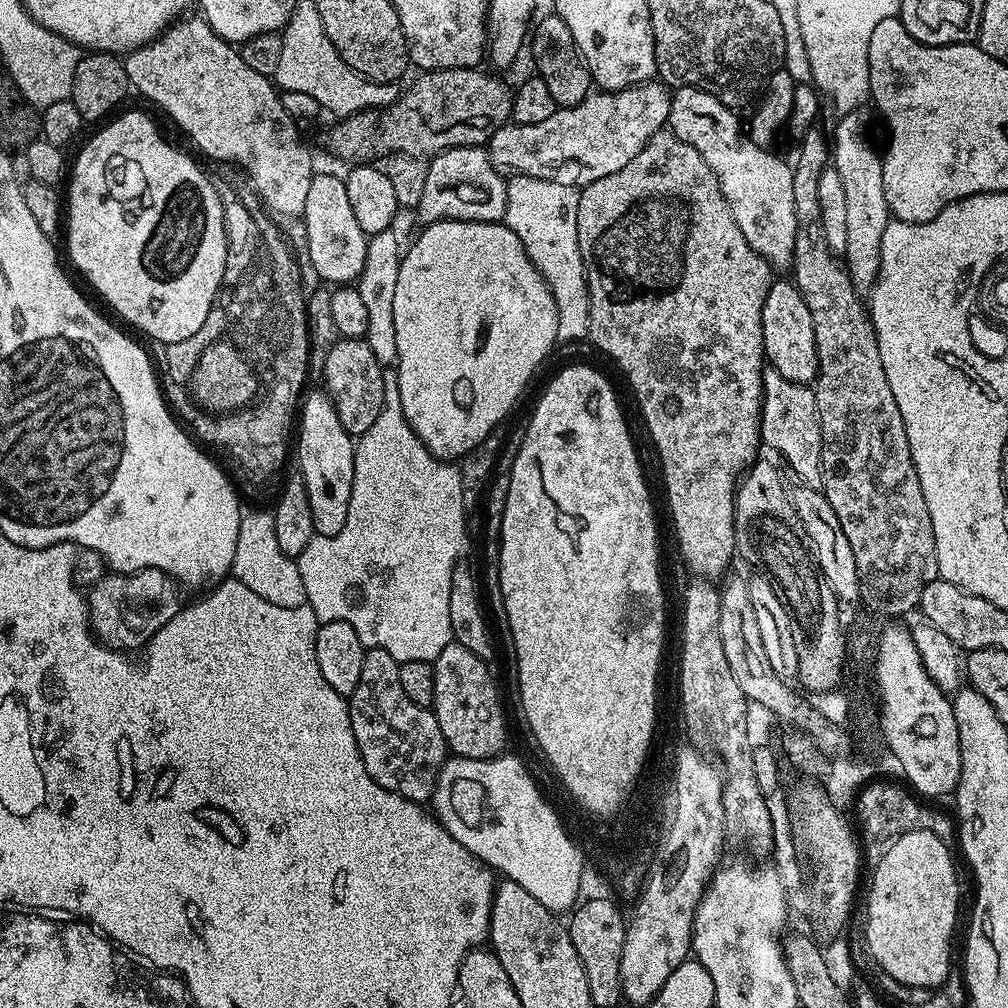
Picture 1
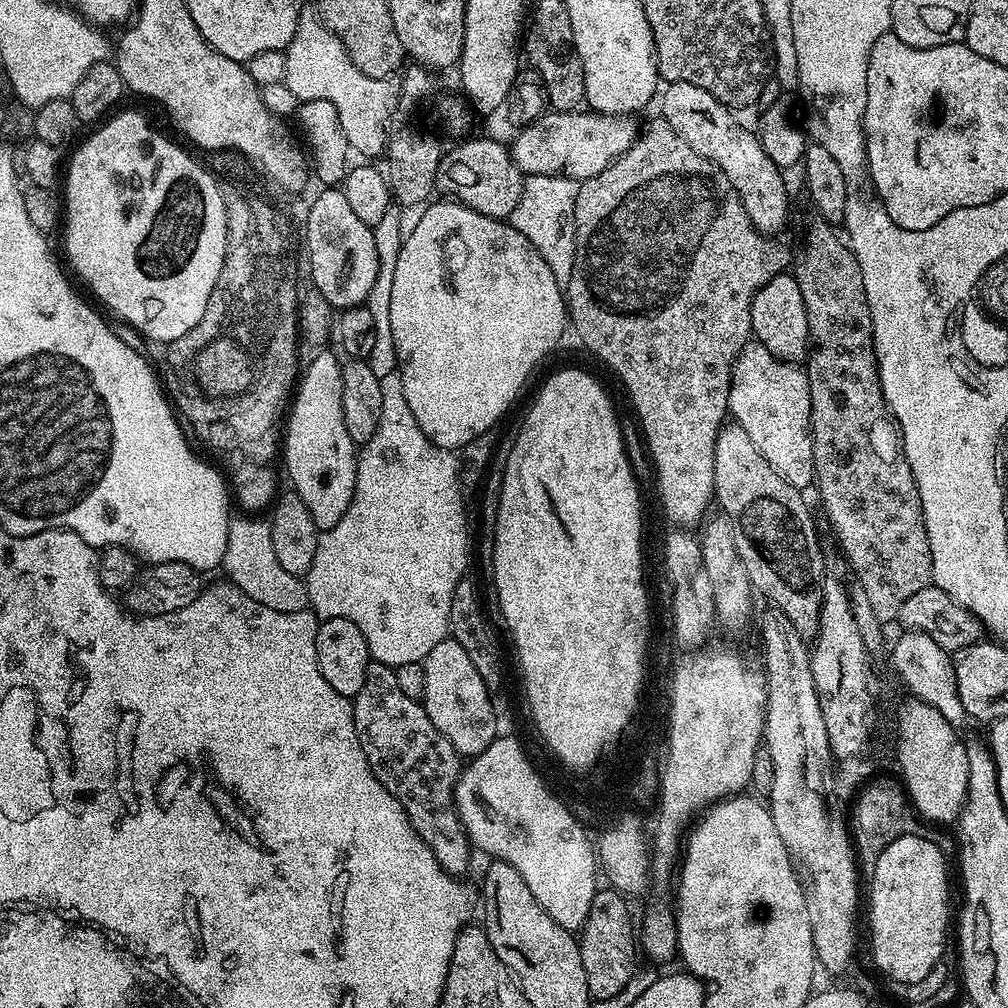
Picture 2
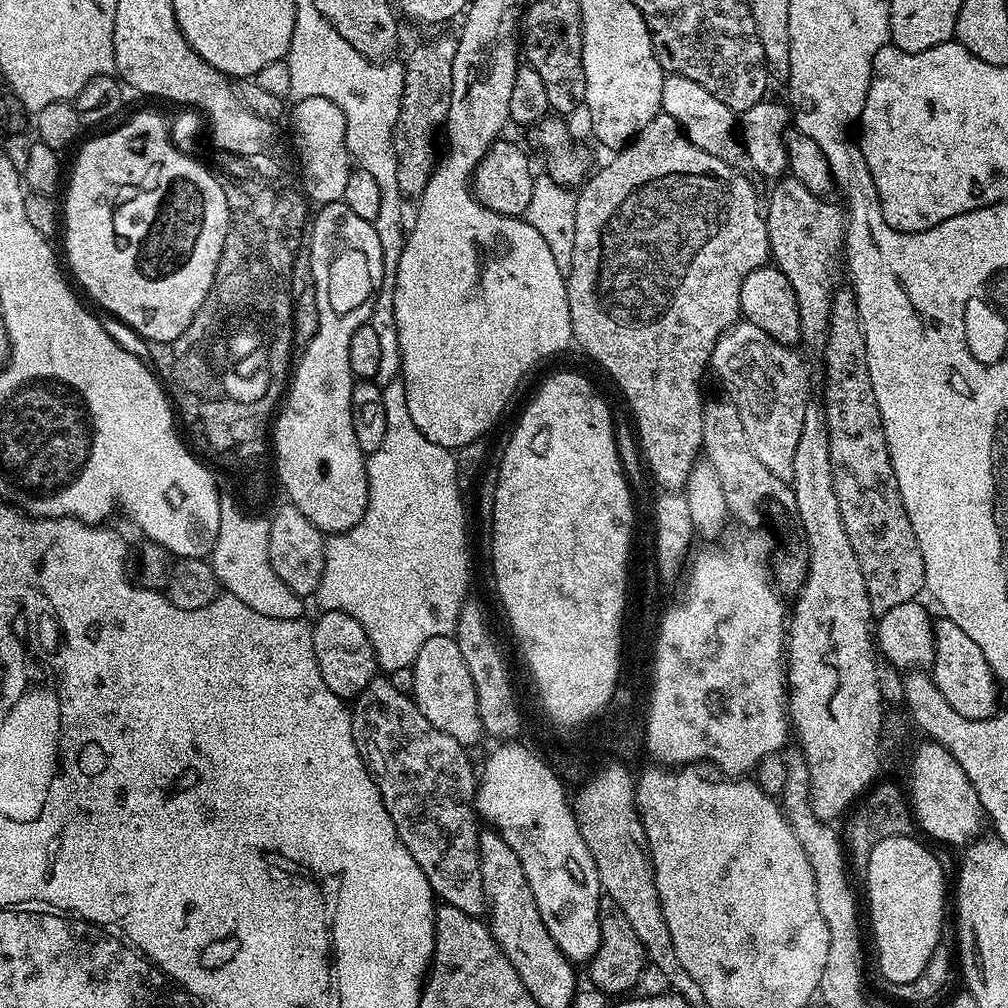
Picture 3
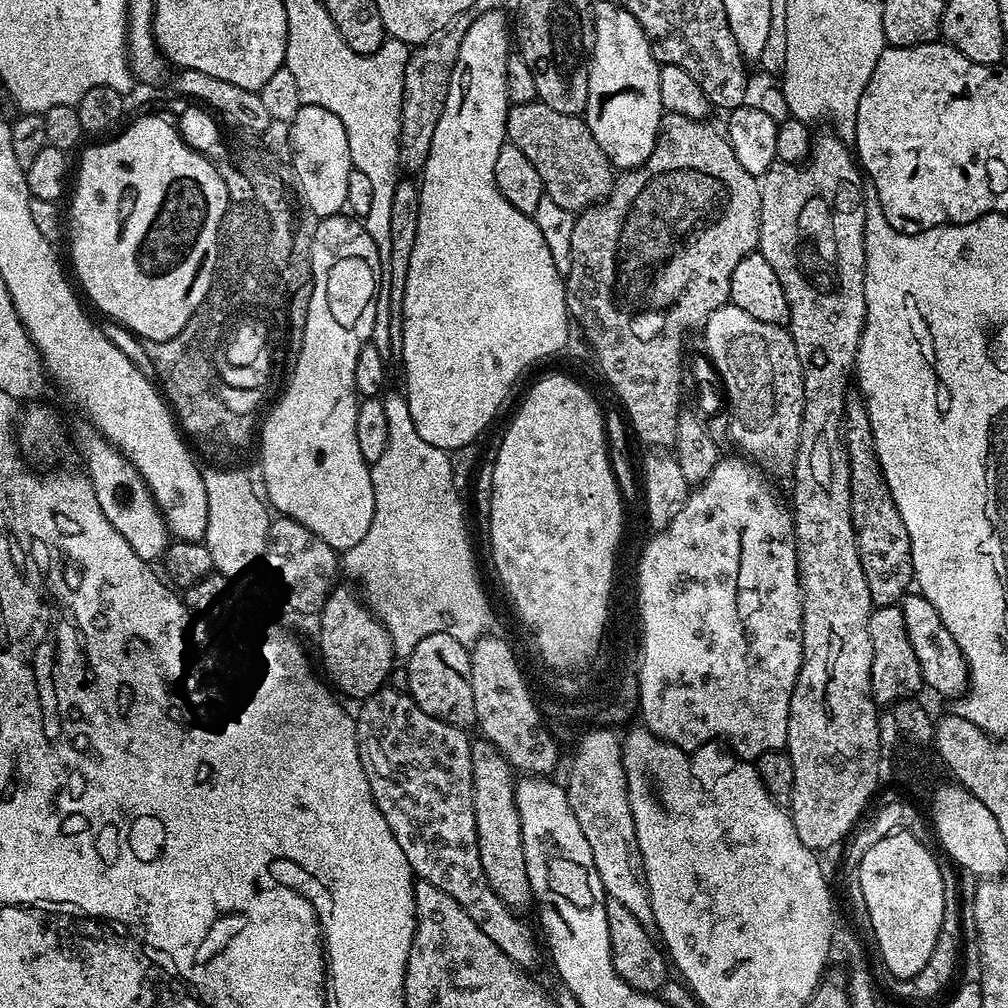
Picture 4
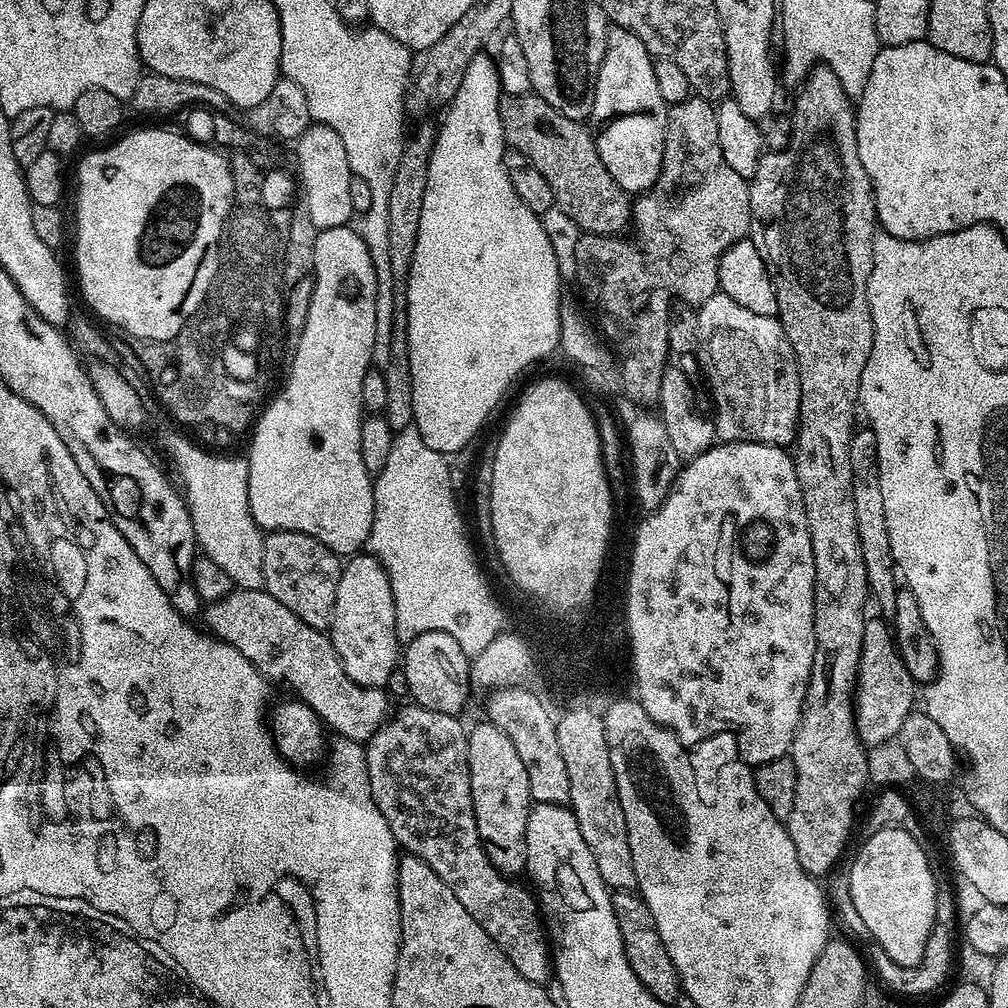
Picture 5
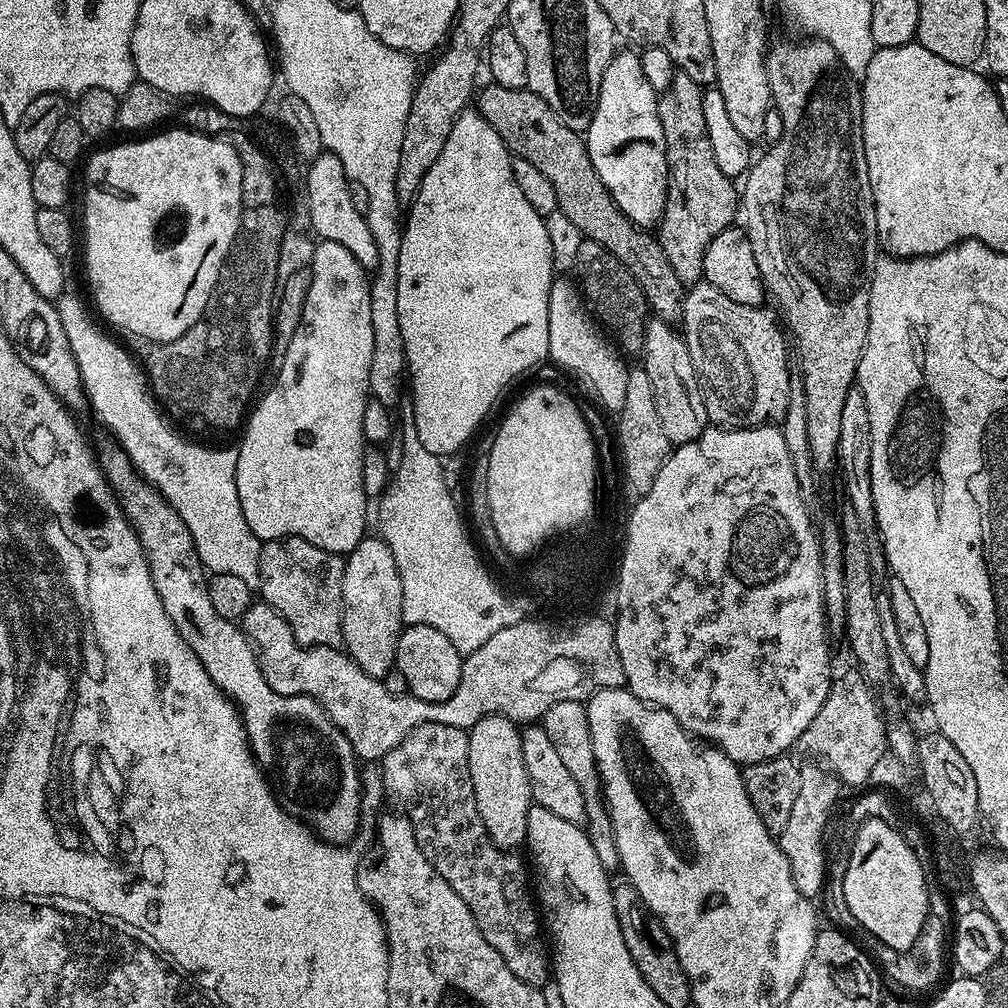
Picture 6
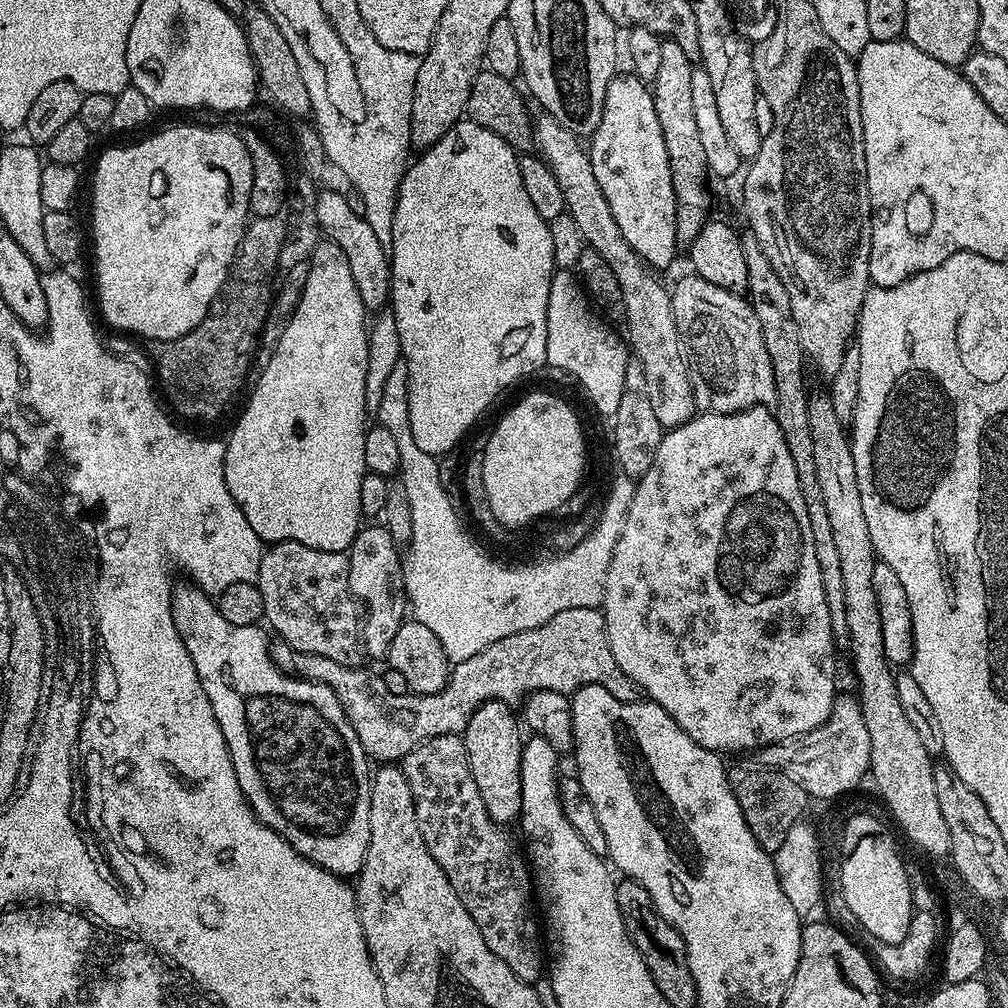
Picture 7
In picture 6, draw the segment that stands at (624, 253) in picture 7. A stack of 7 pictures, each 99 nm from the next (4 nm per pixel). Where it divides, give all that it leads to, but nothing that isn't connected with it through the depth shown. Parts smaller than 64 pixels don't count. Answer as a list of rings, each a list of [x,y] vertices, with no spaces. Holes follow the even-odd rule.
[[[652,318],[644,326],[642,367],[649,375],[654,392],[654,403],[658,408],[663,433],[672,446],[694,442],[710,426],[706,414],[706,402],[698,386],[698,374],[694,374],[694,362],[690,362],[690,350],[683,335],[673,325]]]

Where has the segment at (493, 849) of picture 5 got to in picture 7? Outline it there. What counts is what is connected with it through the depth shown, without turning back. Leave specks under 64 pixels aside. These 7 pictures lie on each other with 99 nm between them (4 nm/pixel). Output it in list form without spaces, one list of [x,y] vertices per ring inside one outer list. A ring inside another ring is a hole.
[[[487,700],[470,718],[463,730],[464,745],[470,762],[470,774],[474,774],[474,782],[478,785],[478,794],[482,794],[482,802],[493,822],[501,826],[515,821],[522,806],[522,750],[524,740],[520,736],[521,721],[512,713],[509,705],[501,700]]]

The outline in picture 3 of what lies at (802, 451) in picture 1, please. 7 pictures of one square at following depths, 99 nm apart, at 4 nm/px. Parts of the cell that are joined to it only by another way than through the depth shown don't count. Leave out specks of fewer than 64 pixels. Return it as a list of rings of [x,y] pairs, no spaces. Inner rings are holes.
[[[737,322],[721,336],[712,352],[711,367],[720,380],[732,387],[730,399],[742,417],[746,442],[758,457],[758,462],[778,478],[792,481],[794,450],[802,438],[802,421],[810,407],[808,400],[808,368],[795,347],[779,344],[766,330],[747,322]]]

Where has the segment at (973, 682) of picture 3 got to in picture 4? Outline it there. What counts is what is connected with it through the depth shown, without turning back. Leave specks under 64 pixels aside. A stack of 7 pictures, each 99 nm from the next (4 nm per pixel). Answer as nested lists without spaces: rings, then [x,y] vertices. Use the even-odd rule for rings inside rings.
[[[919,594],[905,595],[899,609],[906,622],[906,634],[910,638],[910,646],[914,646],[914,658],[918,658],[925,685],[929,689],[932,687],[940,696],[963,697],[970,683],[968,663],[960,647],[954,642],[954,636],[950,634],[950,630],[946,630],[942,618],[938,618],[938,610],[934,610],[927,598]]]

